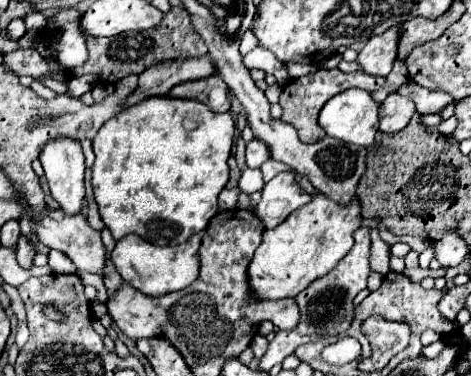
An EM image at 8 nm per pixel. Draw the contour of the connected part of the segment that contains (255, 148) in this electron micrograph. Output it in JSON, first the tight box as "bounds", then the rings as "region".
{"bounds":[246,139,268,167],"region":[[[252,139],[246,143],[246,163],[248,167],[260,167],[268,159],[268,149],[262,141]]]}

